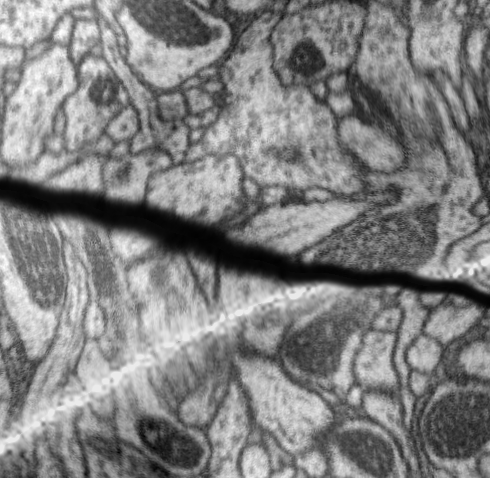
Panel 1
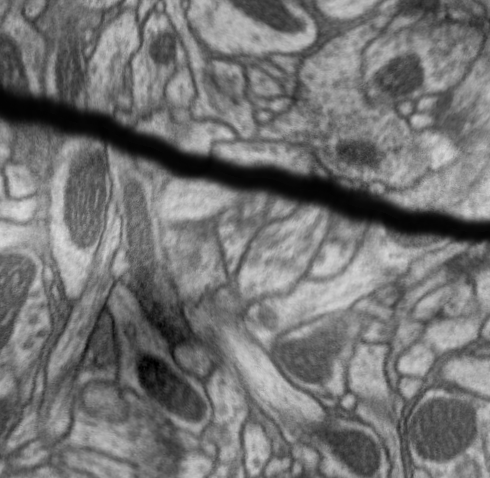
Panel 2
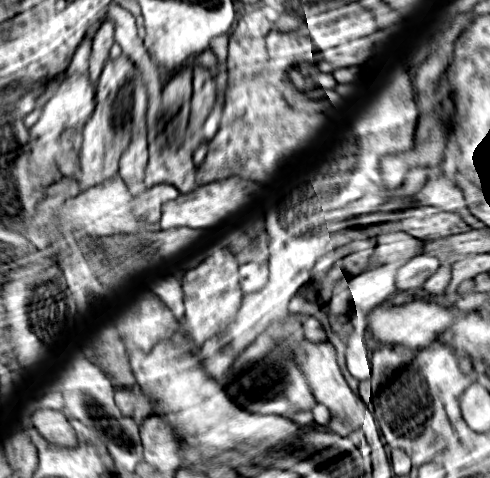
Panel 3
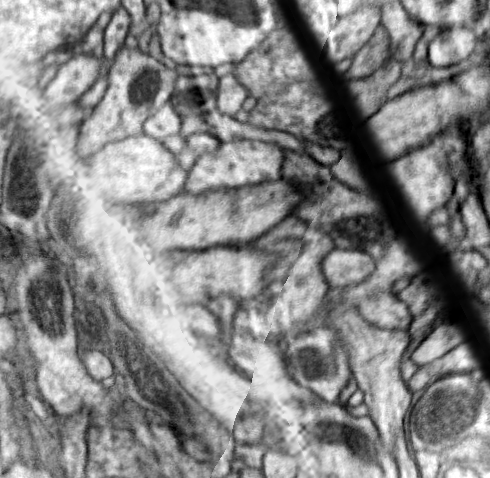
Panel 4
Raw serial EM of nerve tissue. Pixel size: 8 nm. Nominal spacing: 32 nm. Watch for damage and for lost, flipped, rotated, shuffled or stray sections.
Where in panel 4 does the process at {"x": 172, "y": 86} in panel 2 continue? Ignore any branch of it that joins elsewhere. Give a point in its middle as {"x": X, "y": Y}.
{"x": 165, "y": 125}

